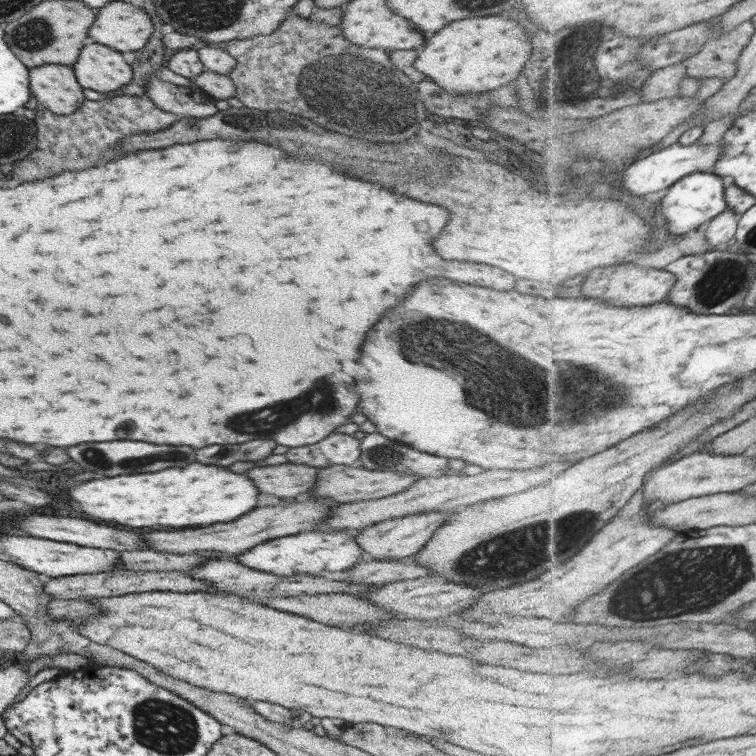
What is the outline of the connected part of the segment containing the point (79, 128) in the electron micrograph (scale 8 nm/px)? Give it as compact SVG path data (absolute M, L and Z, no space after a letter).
M102 95L97 101L84 101L68 115L57 115L38 106L35 110L35 122L37 130L37 144L27 158L23 158L13 170L9 172L11 180L37 180L47 178L51 174L59 174L63 170L79 170L87 168L97 162L107 162L115 156L119 156L117 145L123 137L133 133L157 131L172 125L180 118L171 112L159 110L146 95L127 96L120 95L110 98Z

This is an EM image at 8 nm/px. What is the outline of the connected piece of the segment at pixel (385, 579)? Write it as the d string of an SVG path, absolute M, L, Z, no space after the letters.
M411 558L385 559L385 560L365 560L348 568L345 571L337 571L329 574L331 579L347 579L351 583L367 583L374 585L383 585L395 581L404 581L414 579L429 574L427 568L419 566L419 563L413 562Z

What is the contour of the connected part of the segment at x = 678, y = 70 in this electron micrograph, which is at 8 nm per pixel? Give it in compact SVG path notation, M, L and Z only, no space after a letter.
M683 61L667 66L667 68L661 68L654 71L643 86L636 91L640 91L642 101L671 98L671 96L679 94L681 81L688 76L688 72L689 70Z

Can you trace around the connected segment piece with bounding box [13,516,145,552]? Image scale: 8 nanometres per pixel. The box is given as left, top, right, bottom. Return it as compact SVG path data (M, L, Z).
M27 516L27 518L19 518L13 520L13 526L19 530L25 530L29 536L35 538L47 538L47 540L55 540L55 542L71 542L77 546L91 546L91 548L109 548L115 552L131 552L131 550L145 550L143 548L143 540L139 534L133 532L125 532L125 530L117 530L117 528L109 528L109 526L101 526L101 524L93 524L87 520L79 520L79 518L49 518L49 516Z

